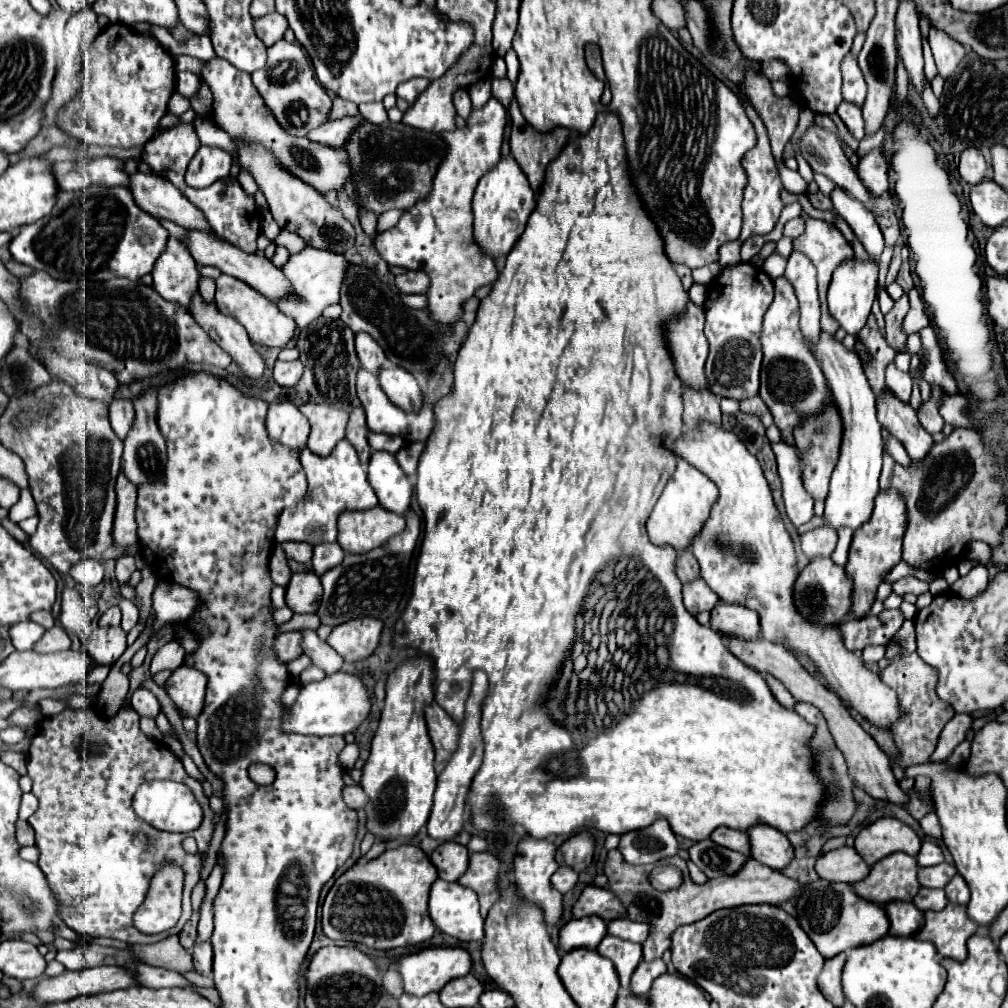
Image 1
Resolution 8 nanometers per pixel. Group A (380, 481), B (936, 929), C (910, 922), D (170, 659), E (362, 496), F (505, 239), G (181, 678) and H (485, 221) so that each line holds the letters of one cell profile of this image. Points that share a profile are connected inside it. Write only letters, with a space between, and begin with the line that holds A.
A
B
C
D
E
F H
G

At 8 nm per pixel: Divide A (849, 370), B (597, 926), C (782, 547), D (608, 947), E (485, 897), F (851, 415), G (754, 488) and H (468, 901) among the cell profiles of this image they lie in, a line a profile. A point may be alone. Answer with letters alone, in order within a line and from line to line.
A F
B
C G
D
E
H

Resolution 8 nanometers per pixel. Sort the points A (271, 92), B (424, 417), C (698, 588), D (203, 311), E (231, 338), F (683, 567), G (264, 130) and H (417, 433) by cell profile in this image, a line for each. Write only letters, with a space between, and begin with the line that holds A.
A
B H
C
D E
F
G

